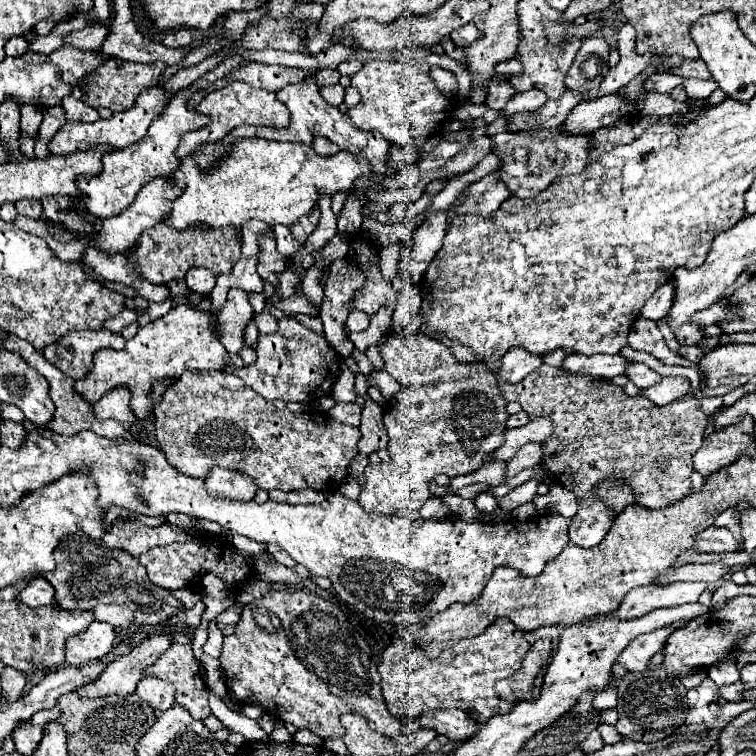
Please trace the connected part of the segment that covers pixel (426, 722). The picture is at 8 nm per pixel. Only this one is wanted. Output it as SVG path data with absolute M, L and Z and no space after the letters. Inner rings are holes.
M440 710L440 712L426 712L412 720L414 730L432 728L438 734L448 736L450 740L468 740L474 734L476 722L462 710Z

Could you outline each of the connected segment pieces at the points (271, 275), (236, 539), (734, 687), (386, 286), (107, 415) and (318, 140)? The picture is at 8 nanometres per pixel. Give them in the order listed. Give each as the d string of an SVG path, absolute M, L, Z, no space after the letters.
M268 236L262 238L260 248L262 248L262 252L260 252L260 260L258 260L258 274L262 280L268 280L276 286L276 274L288 266L288 260L276 252L276 240L272 240Z
M232 534L229 536L229 540L235 548L249 554L259 554L266 549L265 544L250 540L240 534Z
M734 682L734 684L722 686L718 692L720 692L720 696L722 696L724 700L732 700L732 702L738 702L738 700L742 700L742 692L744 692L744 686L742 686L742 682Z
M370 268L364 272L366 284L362 290L356 292L356 298L352 302L352 310L364 310L366 314L374 314L382 304L396 304L396 292L392 290L392 284L386 282L380 274L380 268Z
M114 388L112 392L106 392L98 402L90 402L92 414L96 420L116 420L130 428L132 424L138 422L136 414L130 408L132 392L128 388Z
M314 136L314 140L312 140L312 148L314 148L316 152L320 152L320 154L336 154L336 152L340 150L338 144L330 142L330 140L324 138L324 136Z

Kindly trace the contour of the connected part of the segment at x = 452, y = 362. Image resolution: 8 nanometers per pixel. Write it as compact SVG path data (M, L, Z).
M422 332L408 334L408 336L388 334L380 348L380 354L386 362L384 370L394 380L400 382L402 390L392 400L394 406L390 406L384 414L384 426L390 438L388 440L390 462L368 464L364 468L366 486L362 488L356 502L370 514L396 514L403 510L399 516L414 521L421 518L420 506L430 498L428 486L434 476L446 474L454 478L460 474L470 474L482 468L484 464L492 462L492 452L496 452L496 448L504 444L504 432L506 432L506 420L508 420L506 400L500 396L496 376L486 368L486 364L482 362L460 364L444 342L430 338Z

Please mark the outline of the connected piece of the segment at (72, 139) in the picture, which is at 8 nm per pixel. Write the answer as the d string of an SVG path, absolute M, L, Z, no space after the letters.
M154 86L154 88L148 88L144 90L136 104L126 110L126 112L118 112L114 114L110 120L96 120L96 122L66 122L56 134L54 138L50 140L48 144L48 150L52 154L68 154L68 152L76 152L76 150L86 150L86 148L92 148L96 144L110 144L110 146L116 146L118 150L142 140L146 136L146 130L148 126L152 124L152 120L164 112L168 104L168 98L164 98L164 92L160 86Z

